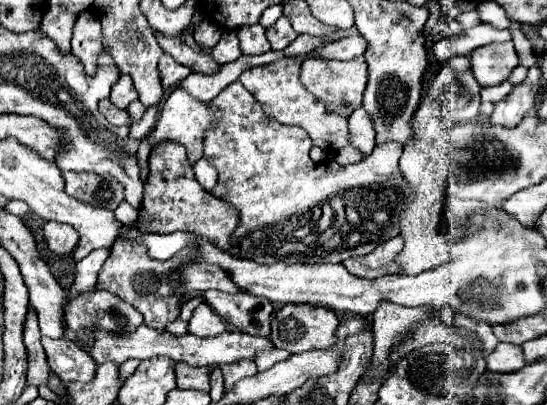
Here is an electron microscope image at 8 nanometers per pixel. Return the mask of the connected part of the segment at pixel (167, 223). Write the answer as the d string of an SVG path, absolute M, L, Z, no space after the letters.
M159 144L149 156L149 170L151 172L145 182L145 196L139 210L139 218L133 224L135 230L139 230L141 234L169 234L183 230L199 234L199 238L211 242L221 250L227 250L231 246L229 238L237 226L237 212L231 208L231 204L215 198L195 180L193 168L189 166L185 148L181 144Z

